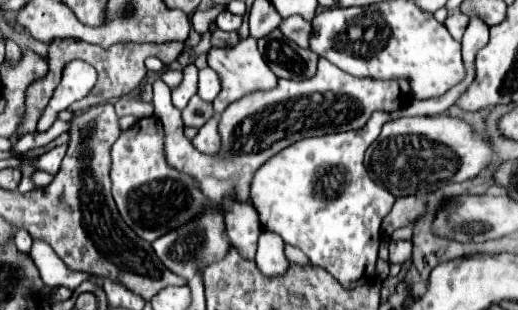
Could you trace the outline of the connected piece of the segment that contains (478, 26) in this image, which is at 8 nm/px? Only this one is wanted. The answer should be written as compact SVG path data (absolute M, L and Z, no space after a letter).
M471 17L463 35L463 59L467 77L443 97L413 101L397 113L373 113L363 129L353 133L333 133L325 137L307 137L289 145L289 149L273 155L251 181L251 203L259 213L265 231L281 235L287 245L299 247L313 265L325 267L345 289L353 289L375 277L377 249L381 243L381 221L391 211L395 197L375 185L365 167L363 153L379 137L381 125L405 115L441 115L473 81L475 53L487 43L489 27Z

